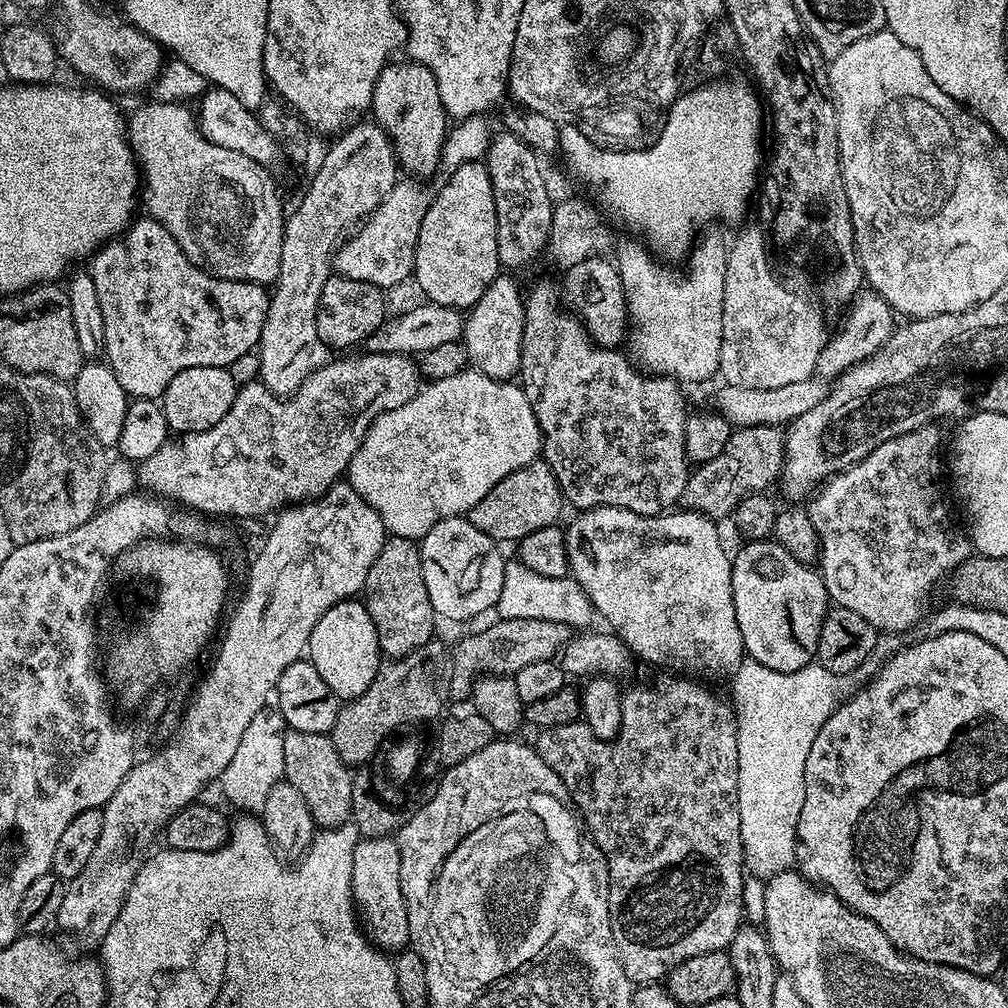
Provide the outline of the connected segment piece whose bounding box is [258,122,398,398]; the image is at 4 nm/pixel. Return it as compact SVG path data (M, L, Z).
M360 123L345 127L331 141L322 168L307 181L308 189L305 190L300 205L293 212L291 209L284 221L281 265L278 267L278 276L268 297L266 322L262 322L262 334L258 345L259 383L281 398L294 395L302 386L302 382L310 378L312 372L318 371L329 362L329 345L320 341L320 309L324 290L328 287L328 278L334 272L332 257L336 255L336 249L345 237L384 201L386 194L390 194L398 179L396 151L392 148L392 140L379 124Z

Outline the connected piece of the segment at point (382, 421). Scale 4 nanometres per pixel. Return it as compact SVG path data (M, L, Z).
M463 370L456 374L450 374L449 377L442 377L440 380L433 379L431 382L425 383L416 396L410 398L405 405L390 410L388 413L381 413L368 428L357 452L350 458L346 471L346 482L367 504L374 506L374 510L378 510L384 523L385 533L416 542L423 538L438 522L451 516L464 516L471 508L478 506L478 501L486 494L490 494L490 490L494 490L494 486L498 486L498 482L502 482L502 478L506 478L506 474L514 474L514 470L527 468L533 460L541 455L541 452L542 441L538 418L534 418L534 410L530 410L530 402L519 383L495 380L475 370Z

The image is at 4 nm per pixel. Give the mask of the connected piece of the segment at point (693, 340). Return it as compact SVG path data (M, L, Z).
M716 232L703 236L688 253L688 269L681 276L671 272L669 265L657 259L639 239L616 248L614 263L622 278L630 321L626 352L645 373L671 376L677 382L689 380L692 384L719 373L728 248Z

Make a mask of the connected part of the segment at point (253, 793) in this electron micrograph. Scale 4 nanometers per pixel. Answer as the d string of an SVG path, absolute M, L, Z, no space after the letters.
M266 706L254 714L238 742L232 761L216 781L200 791L199 803L217 807L225 798L248 814L259 814L265 808L266 797L272 786L284 777L283 743L288 731L287 724L279 709Z

